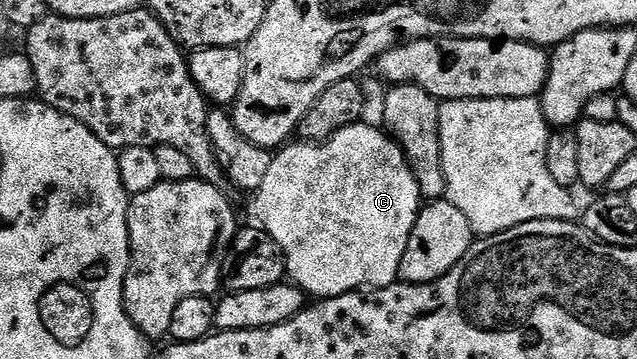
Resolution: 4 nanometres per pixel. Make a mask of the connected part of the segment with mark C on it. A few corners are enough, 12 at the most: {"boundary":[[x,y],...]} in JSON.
{"boundary":[[382,128],[288,143],[253,195],[315,299],[384,289],[421,208]]}

